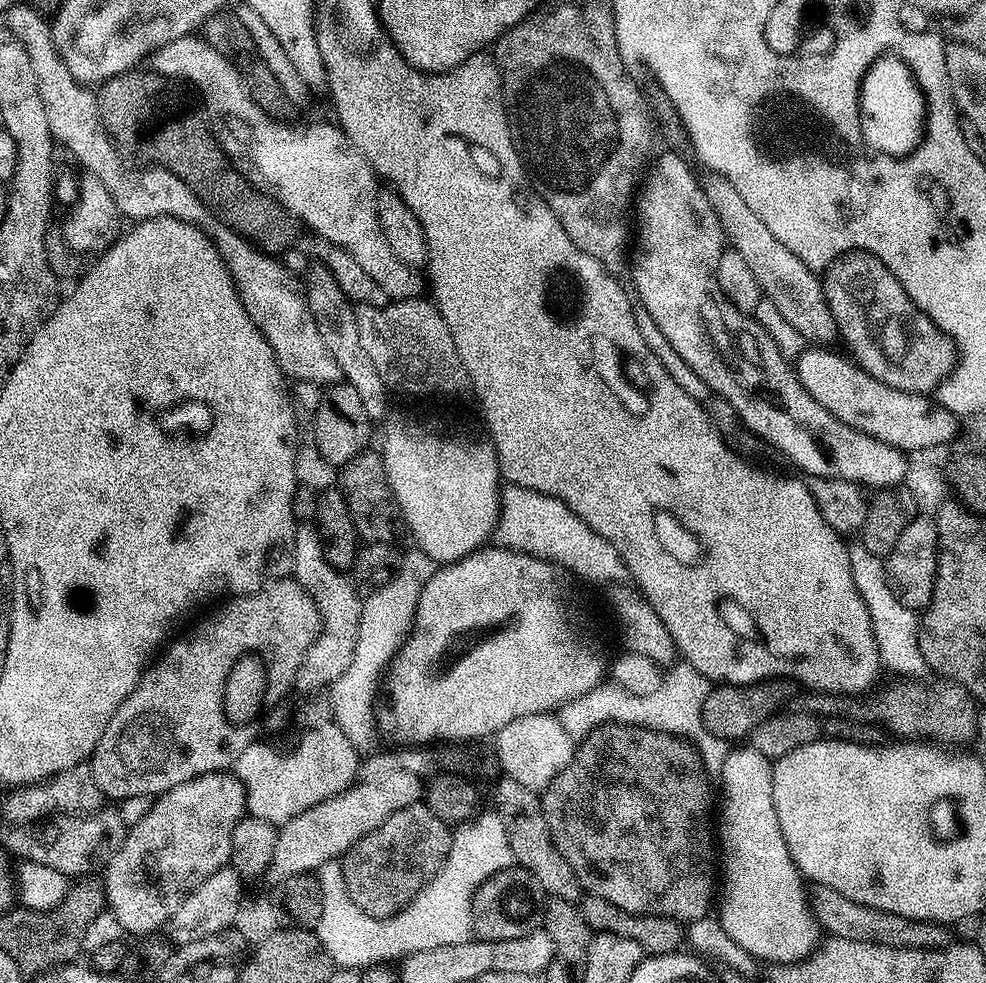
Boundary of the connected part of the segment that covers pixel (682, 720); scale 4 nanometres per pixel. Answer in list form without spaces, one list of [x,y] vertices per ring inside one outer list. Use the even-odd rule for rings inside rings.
[[[677,662],[673,666],[672,672],[670,670],[664,672],[664,680],[658,686],[658,690],[654,690],[654,694],[630,694],[616,684],[601,682],[594,690],[568,701],[567,704],[560,705],[558,715],[566,734],[570,734],[570,738],[574,742],[585,740],[591,734],[592,729],[597,728],[600,724],[633,724],[655,732],[684,734],[687,733],[688,723],[692,720],[693,726],[700,730],[704,727],[702,702],[706,702],[706,698],[712,693],[714,687],[713,681],[708,681],[700,672],[703,671],[698,670],[697,665]]]

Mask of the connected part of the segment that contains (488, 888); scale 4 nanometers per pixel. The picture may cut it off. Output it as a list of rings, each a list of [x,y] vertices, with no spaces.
[[[513,866],[490,874],[472,899],[472,925],[477,940],[506,942],[506,938],[522,938],[541,927],[546,903],[545,885],[530,874],[530,870]]]

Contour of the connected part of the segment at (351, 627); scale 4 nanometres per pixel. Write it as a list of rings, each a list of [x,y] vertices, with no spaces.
[[[300,522],[296,526],[296,537],[292,543],[291,575],[308,591],[314,606],[318,606],[320,615],[320,633],[318,638],[302,658],[302,666],[296,675],[295,687],[301,688],[304,694],[316,694],[319,688],[327,689],[335,680],[342,678],[346,666],[350,666],[350,658],[354,658],[354,642],[358,642],[358,618],[362,618],[362,596],[355,583],[345,573],[334,570],[324,557],[324,547],[320,541],[320,529],[312,522]]]

